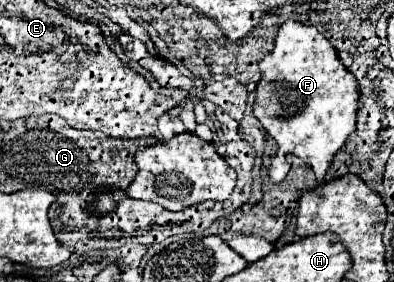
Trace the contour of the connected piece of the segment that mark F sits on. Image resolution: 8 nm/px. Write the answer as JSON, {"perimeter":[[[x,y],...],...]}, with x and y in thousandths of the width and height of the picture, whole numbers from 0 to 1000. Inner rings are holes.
{"perimeter":[[[721,74],[706,96],[706,124],[695,145],[695,174],[660,216],[665,280],[650,301],[650,351],[645,351],[645,408],[675,457],[685,486],[706,507],[706,535],[756,550],[772,564],[792,599],[807,642],[817,642],[827,599],[838,592],[848,550],[878,507],[878,493],[904,465],[904,401],[914,379],[914,309],[904,273],[868,230],[858,209],[858,181],[843,152],[812,124],[797,96],[756,82],[756,74]]]}

